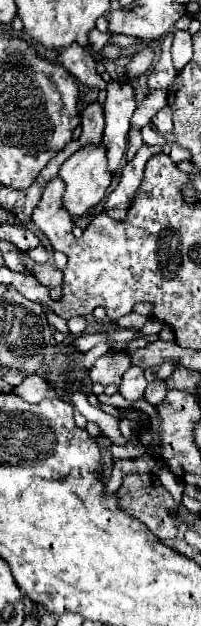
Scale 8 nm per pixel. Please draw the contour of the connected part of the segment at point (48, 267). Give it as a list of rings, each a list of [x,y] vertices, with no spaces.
[[[24,254],[24,264],[26,264],[26,268],[34,270],[34,276],[38,282],[42,282],[44,286],[50,286],[52,300],[60,300],[62,272],[54,264],[36,264],[28,254]]]

